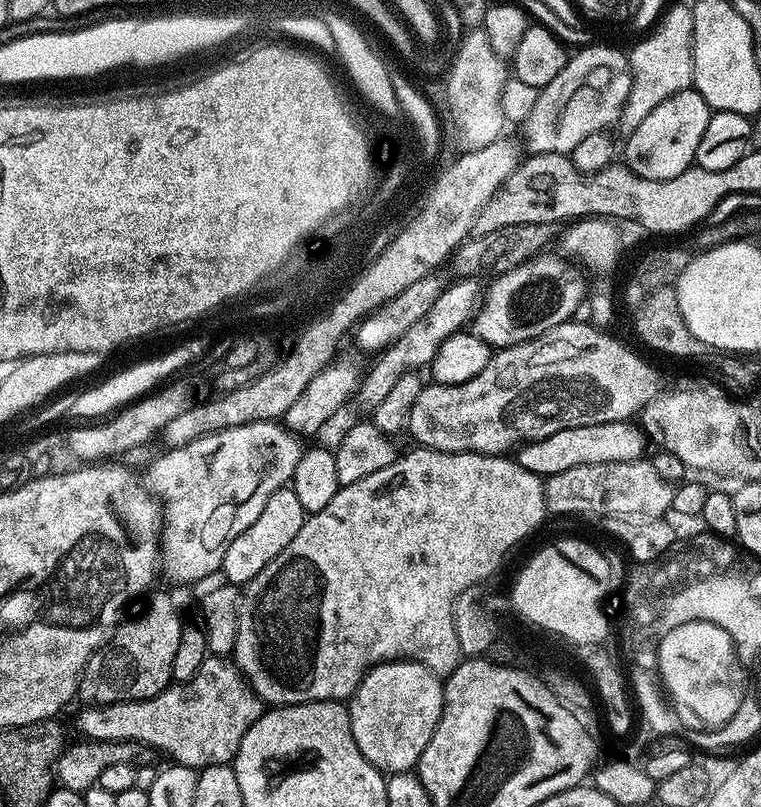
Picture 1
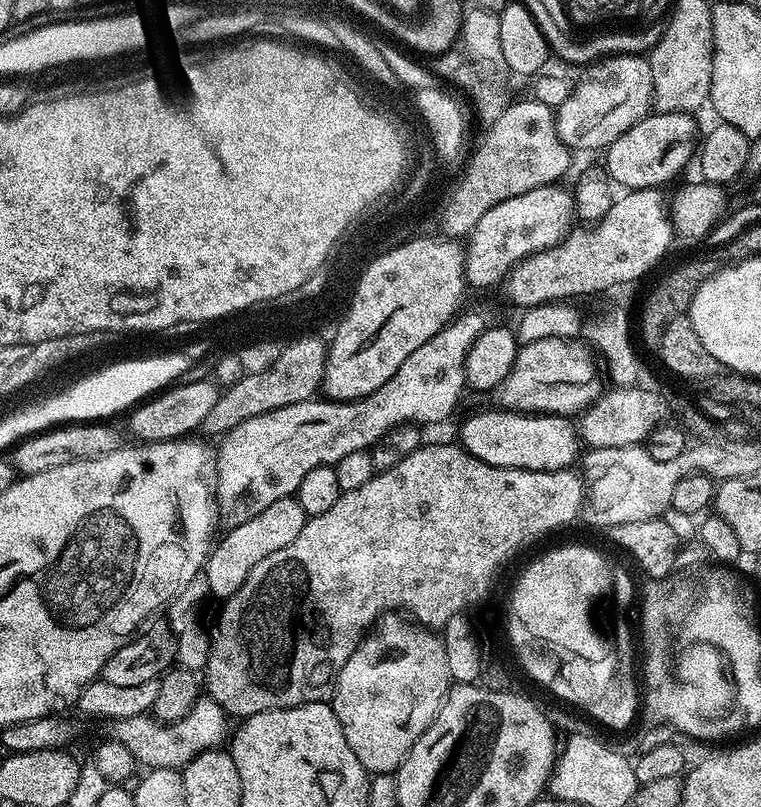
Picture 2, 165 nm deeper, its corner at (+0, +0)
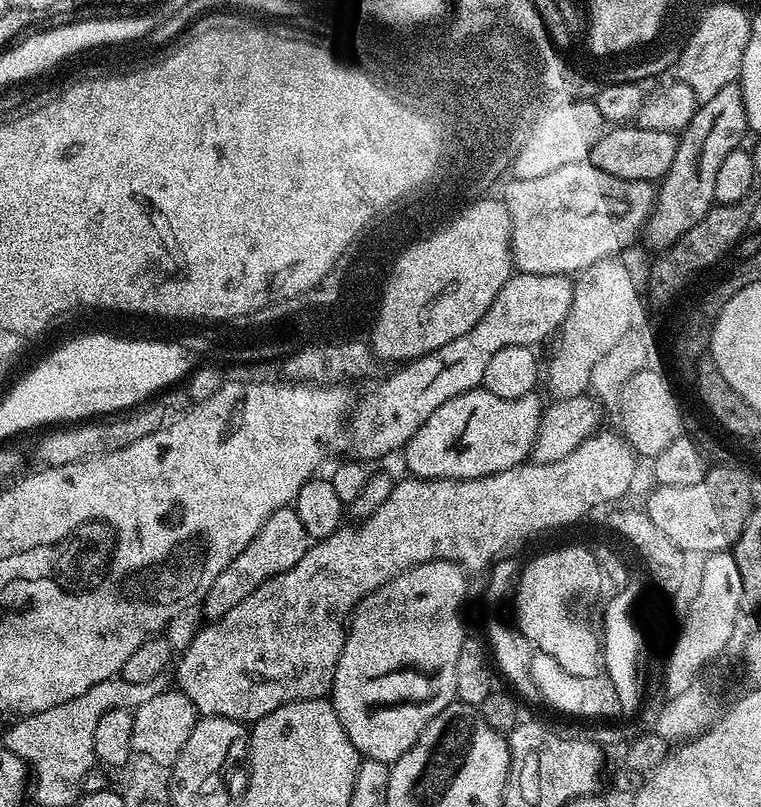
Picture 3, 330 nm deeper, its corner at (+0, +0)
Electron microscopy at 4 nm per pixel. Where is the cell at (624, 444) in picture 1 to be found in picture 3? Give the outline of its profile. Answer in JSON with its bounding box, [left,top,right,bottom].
[404,386,542,480]

